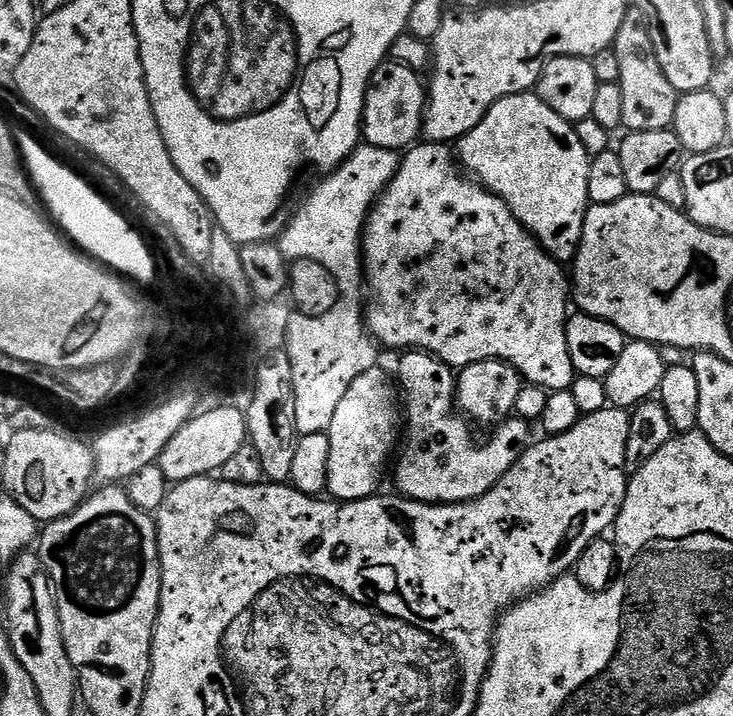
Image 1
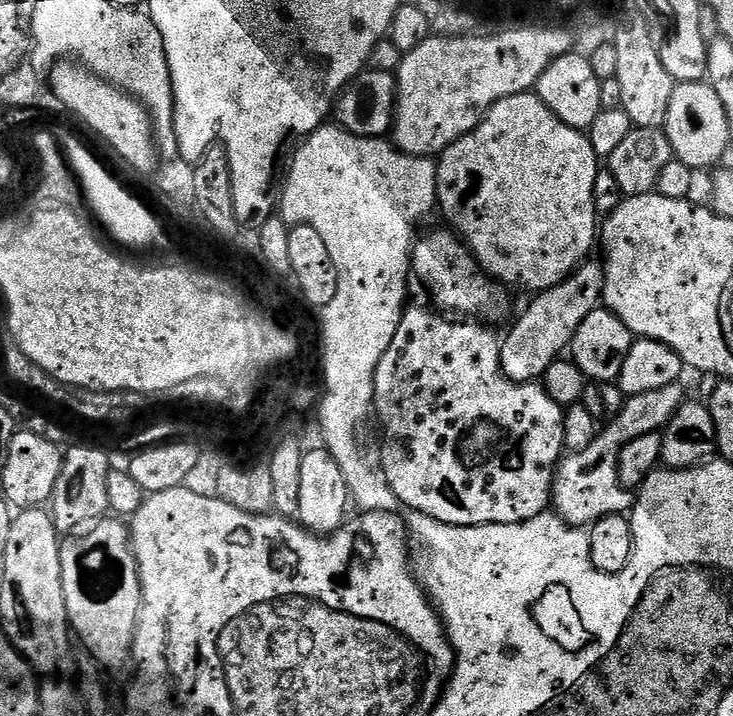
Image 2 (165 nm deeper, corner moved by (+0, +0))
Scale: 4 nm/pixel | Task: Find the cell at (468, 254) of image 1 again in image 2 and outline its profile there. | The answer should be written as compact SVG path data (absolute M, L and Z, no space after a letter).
M451 231L421 235L412 245L412 272L428 287L431 303L448 314L461 312L464 318L479 318L484 322L500 320L508 312L508 292L505 285L481 270L475 256Z

